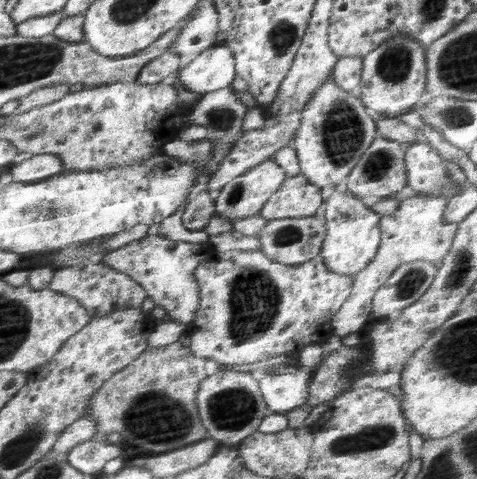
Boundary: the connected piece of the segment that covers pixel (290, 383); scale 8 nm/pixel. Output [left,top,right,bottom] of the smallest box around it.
[261,373,310,414]

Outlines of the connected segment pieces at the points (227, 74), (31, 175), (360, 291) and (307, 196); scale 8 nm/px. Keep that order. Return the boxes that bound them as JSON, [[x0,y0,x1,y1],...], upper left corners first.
[[178,46,237,94],[9,154,64,183],[333,194,458,336],[260,173,322,220]]

